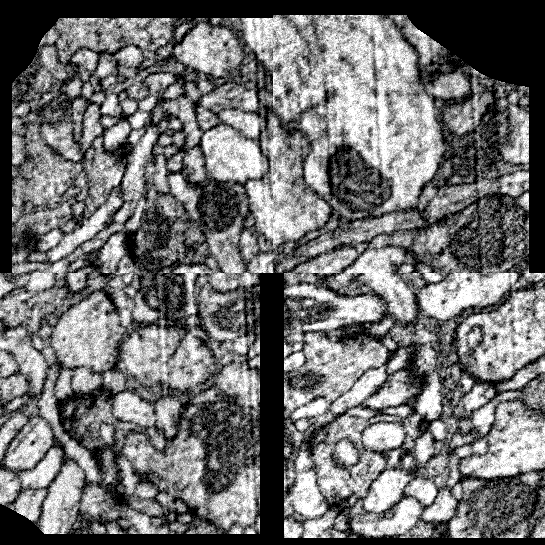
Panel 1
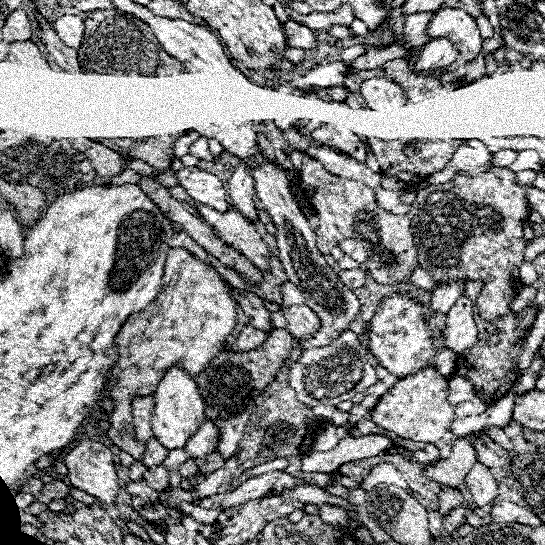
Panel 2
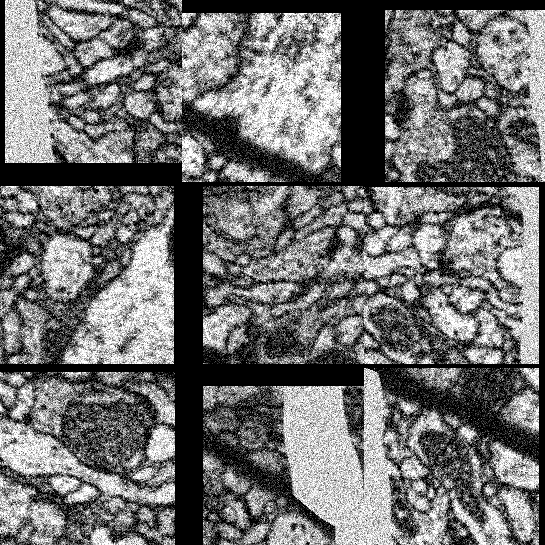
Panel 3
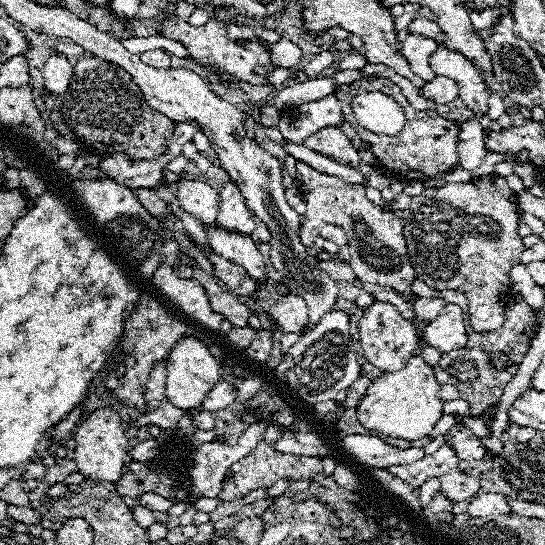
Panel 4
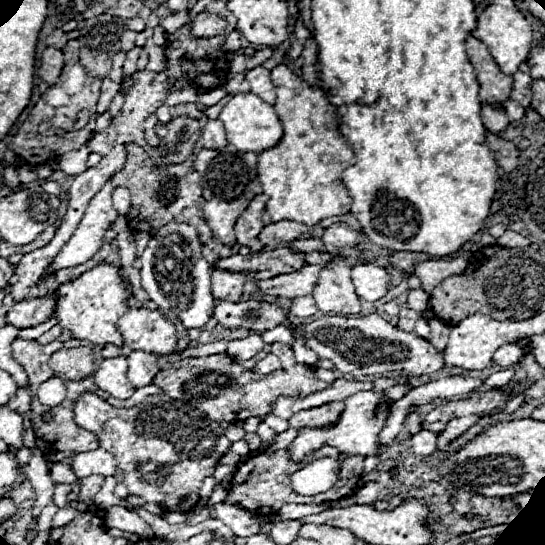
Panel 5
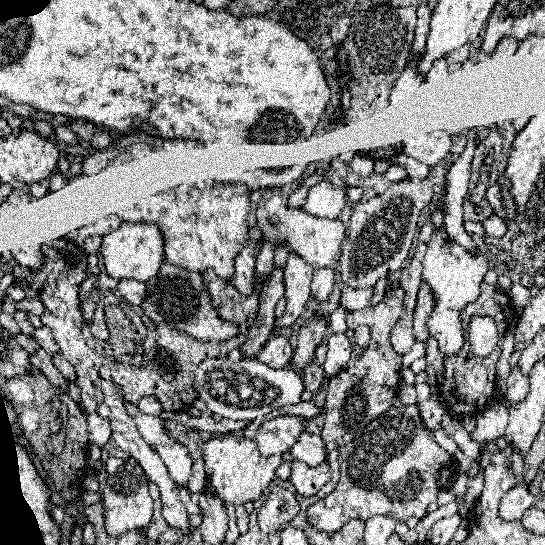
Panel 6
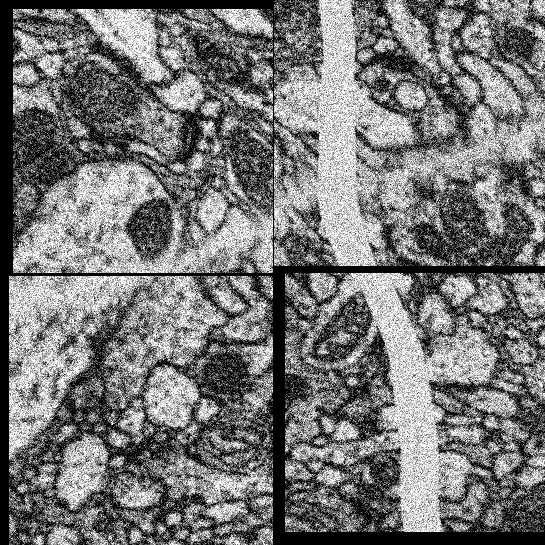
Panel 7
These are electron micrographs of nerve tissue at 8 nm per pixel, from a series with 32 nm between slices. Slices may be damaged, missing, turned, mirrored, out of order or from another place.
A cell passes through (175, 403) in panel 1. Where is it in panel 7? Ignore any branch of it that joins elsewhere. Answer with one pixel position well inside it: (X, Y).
(455, 288)

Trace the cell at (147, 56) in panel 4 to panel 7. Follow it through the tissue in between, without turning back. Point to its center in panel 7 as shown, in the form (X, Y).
(174, 57)

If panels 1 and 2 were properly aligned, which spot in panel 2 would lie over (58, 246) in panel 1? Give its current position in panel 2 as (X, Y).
(336, 507)

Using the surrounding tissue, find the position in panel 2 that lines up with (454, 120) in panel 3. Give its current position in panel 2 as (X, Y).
(463, 270)

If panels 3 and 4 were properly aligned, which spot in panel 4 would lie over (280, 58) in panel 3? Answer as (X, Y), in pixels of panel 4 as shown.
(91, 285)

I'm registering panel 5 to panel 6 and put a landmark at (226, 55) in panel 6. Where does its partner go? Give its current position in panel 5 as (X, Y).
(443, 146)

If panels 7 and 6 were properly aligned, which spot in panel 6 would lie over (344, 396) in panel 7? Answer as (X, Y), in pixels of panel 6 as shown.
(179, 412)

